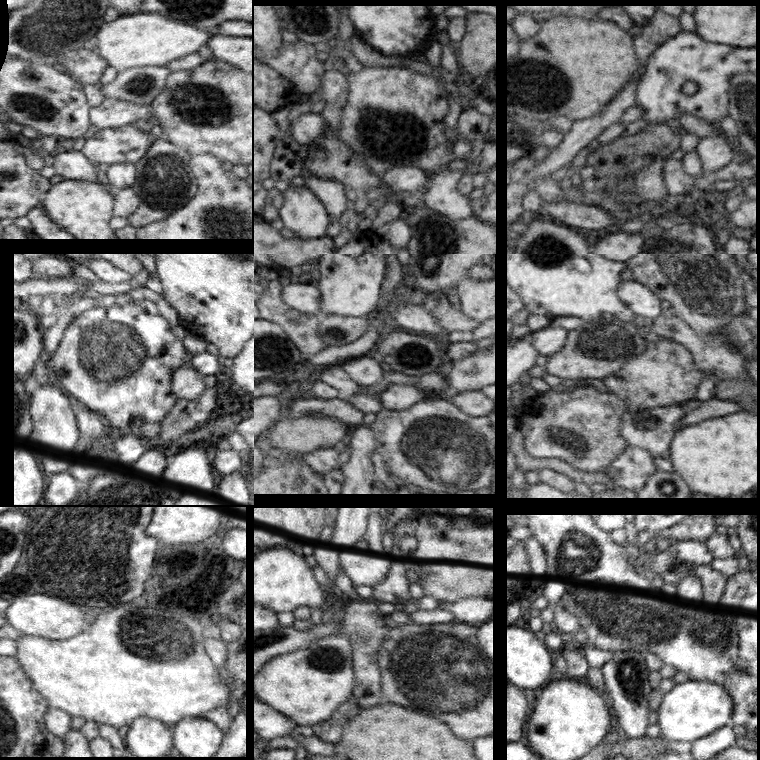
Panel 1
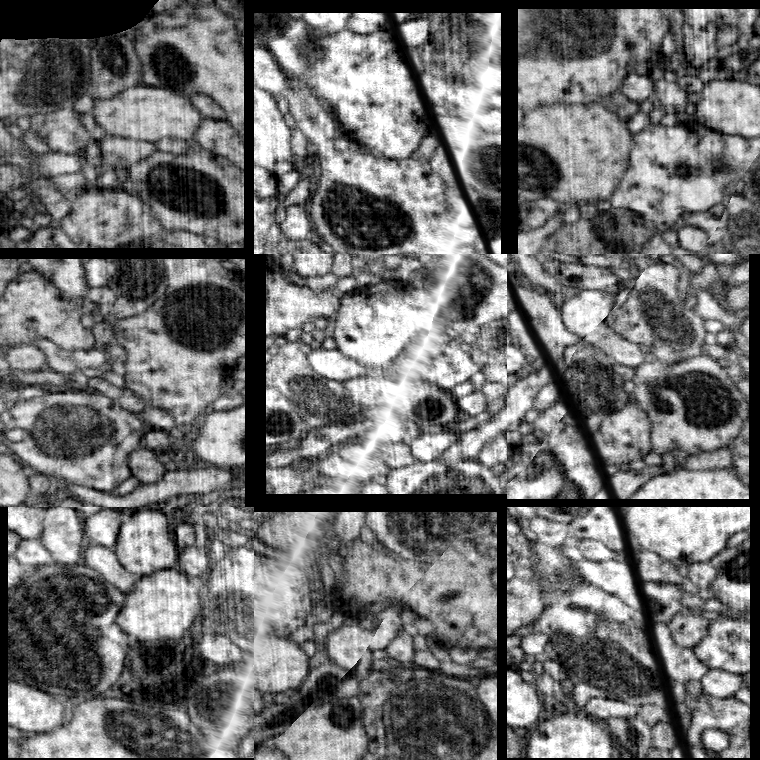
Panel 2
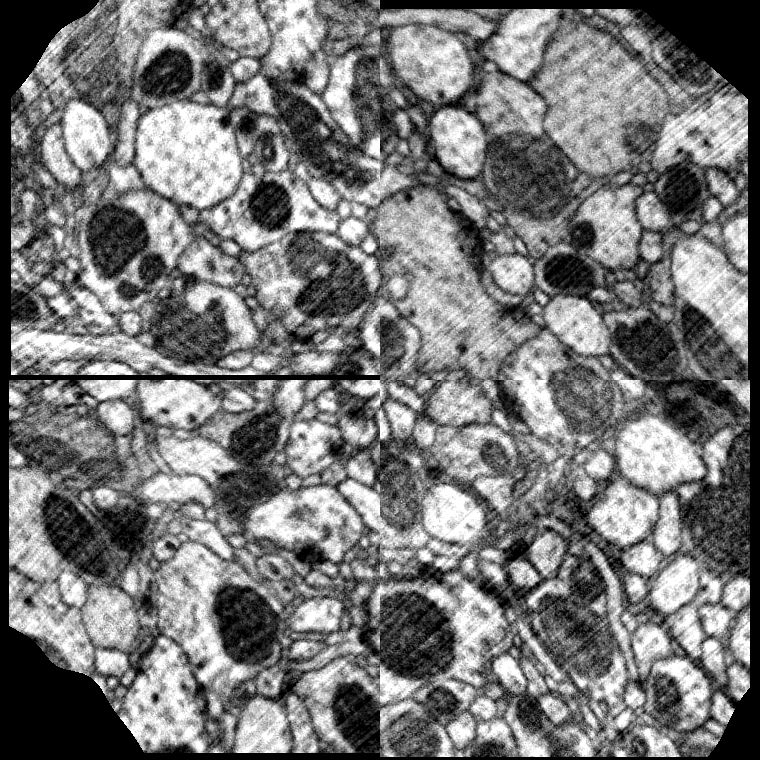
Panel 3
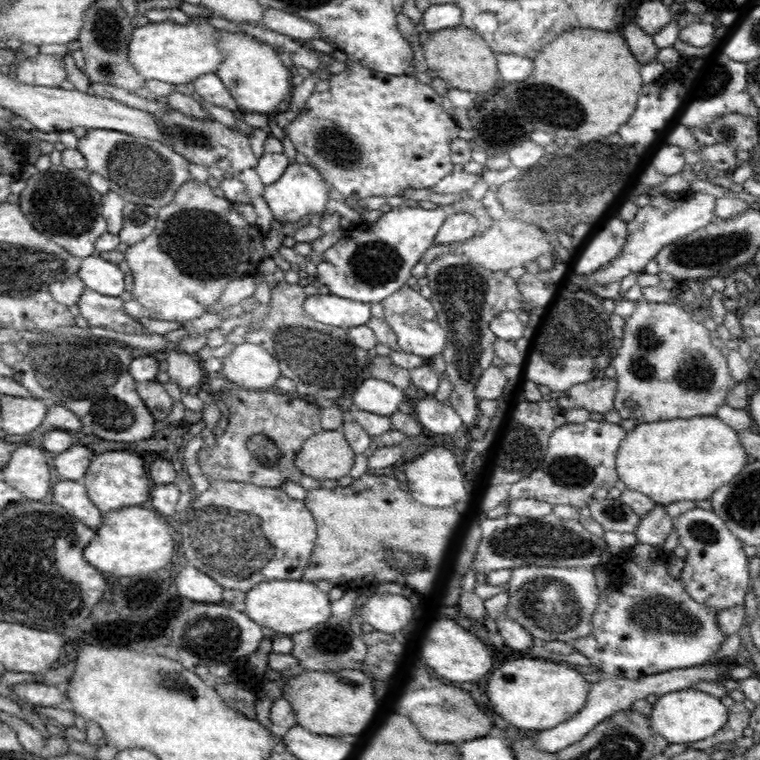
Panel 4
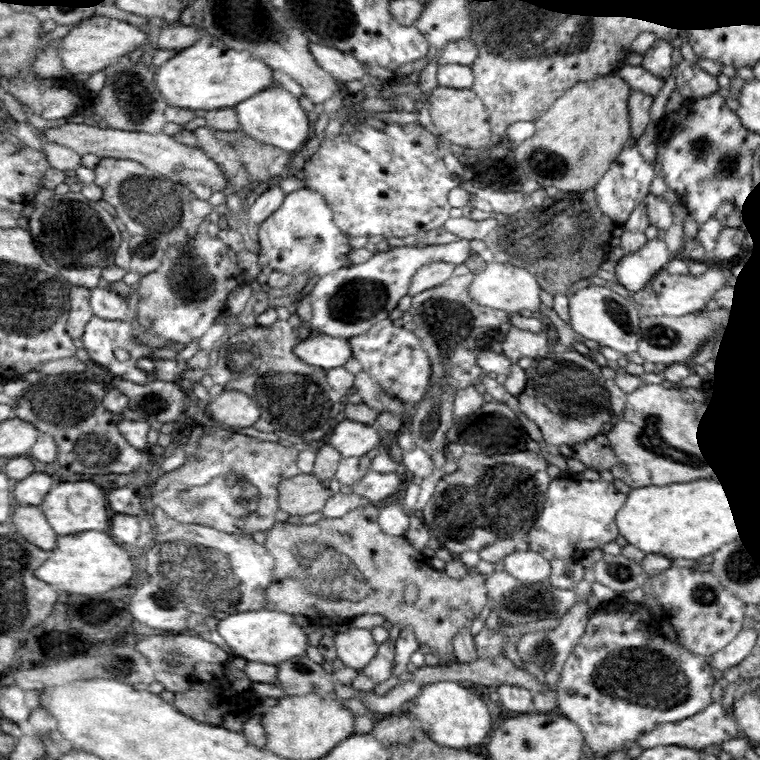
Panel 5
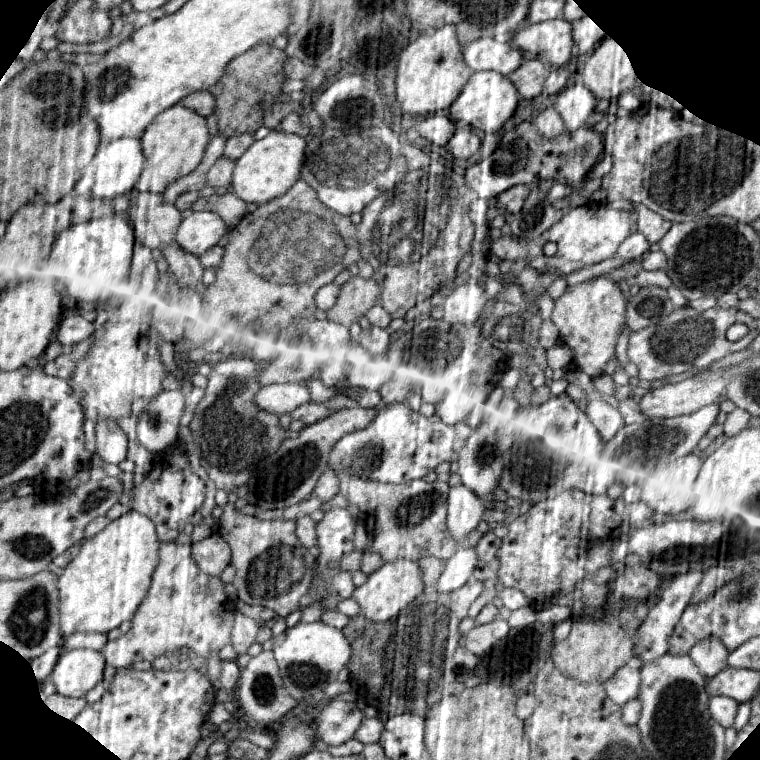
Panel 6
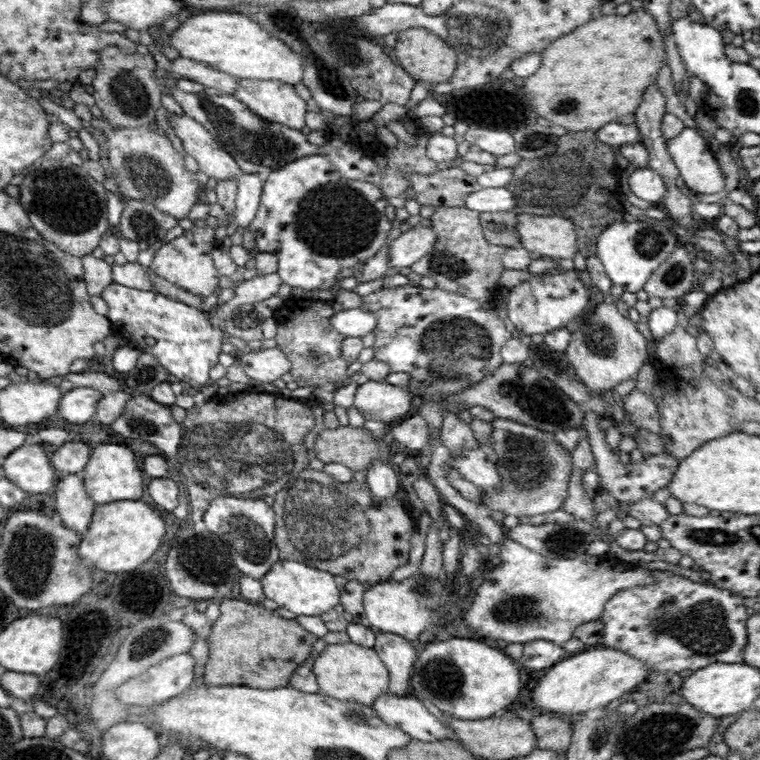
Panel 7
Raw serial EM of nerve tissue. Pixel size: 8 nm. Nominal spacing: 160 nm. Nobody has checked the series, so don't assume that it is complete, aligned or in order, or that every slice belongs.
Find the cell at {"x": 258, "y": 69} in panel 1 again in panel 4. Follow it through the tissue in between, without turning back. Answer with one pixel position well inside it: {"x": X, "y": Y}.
{"x": 210, "y": 88}

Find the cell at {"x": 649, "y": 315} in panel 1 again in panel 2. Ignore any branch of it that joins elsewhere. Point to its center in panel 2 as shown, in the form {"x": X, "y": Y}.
{"x": 598, "y": 336}

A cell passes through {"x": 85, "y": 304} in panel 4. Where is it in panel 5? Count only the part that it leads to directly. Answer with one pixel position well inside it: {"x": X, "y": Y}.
{"x": 102, "y": 339}

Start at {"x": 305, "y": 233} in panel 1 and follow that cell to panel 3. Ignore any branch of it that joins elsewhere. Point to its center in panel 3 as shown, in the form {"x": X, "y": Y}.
{"x": 317, "y": 615}

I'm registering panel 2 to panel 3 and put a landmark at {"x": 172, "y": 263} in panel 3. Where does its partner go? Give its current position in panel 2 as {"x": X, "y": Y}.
{"x": 649, "y": 424}

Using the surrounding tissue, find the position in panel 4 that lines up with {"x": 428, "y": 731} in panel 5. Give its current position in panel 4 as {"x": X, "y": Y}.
{"x": 427, "y": 670}

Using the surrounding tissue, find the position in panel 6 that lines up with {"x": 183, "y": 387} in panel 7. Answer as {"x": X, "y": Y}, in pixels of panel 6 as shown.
{"x": 501, "y": 224}

